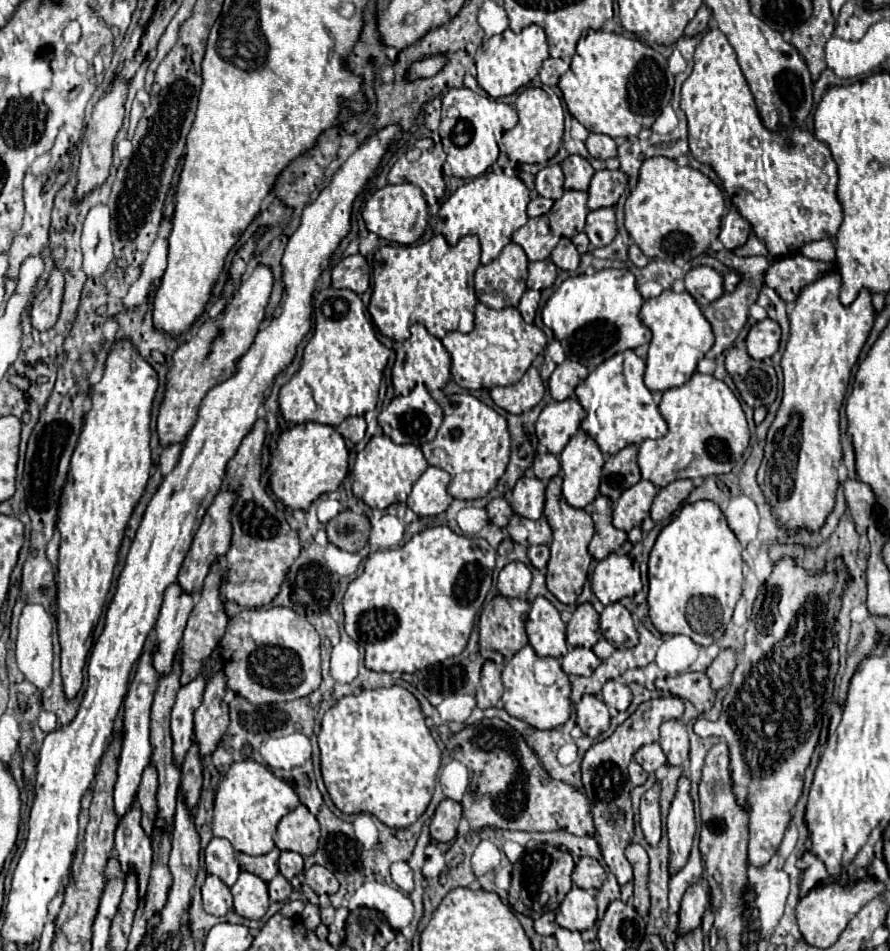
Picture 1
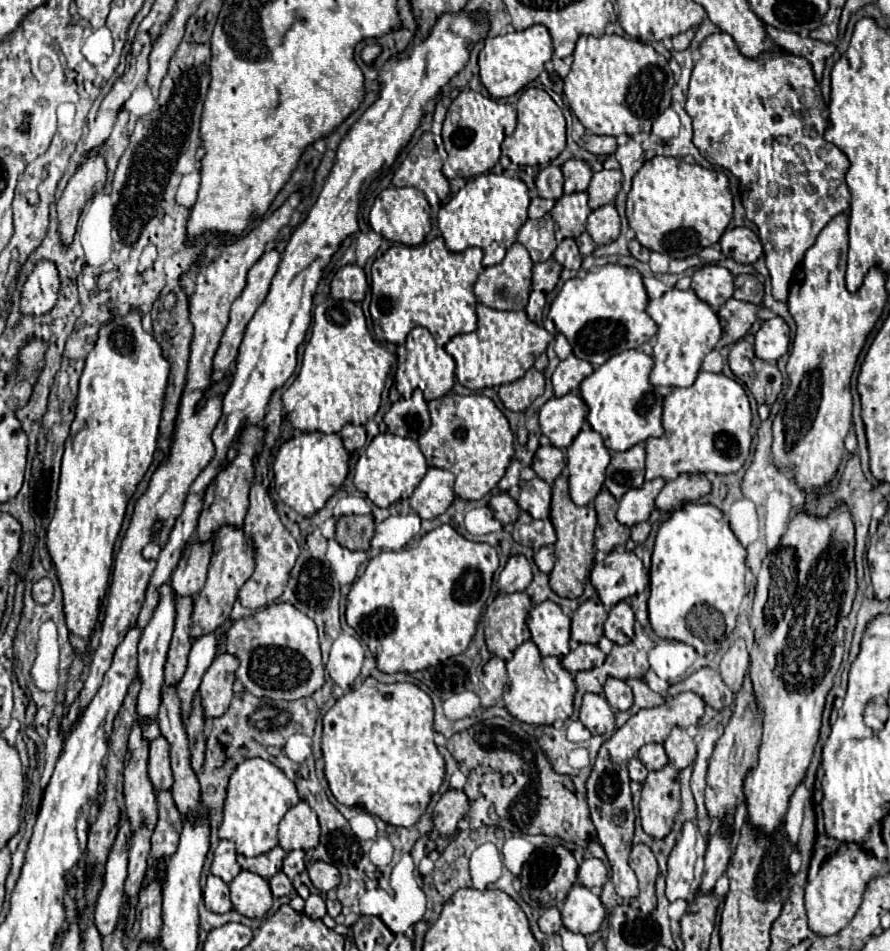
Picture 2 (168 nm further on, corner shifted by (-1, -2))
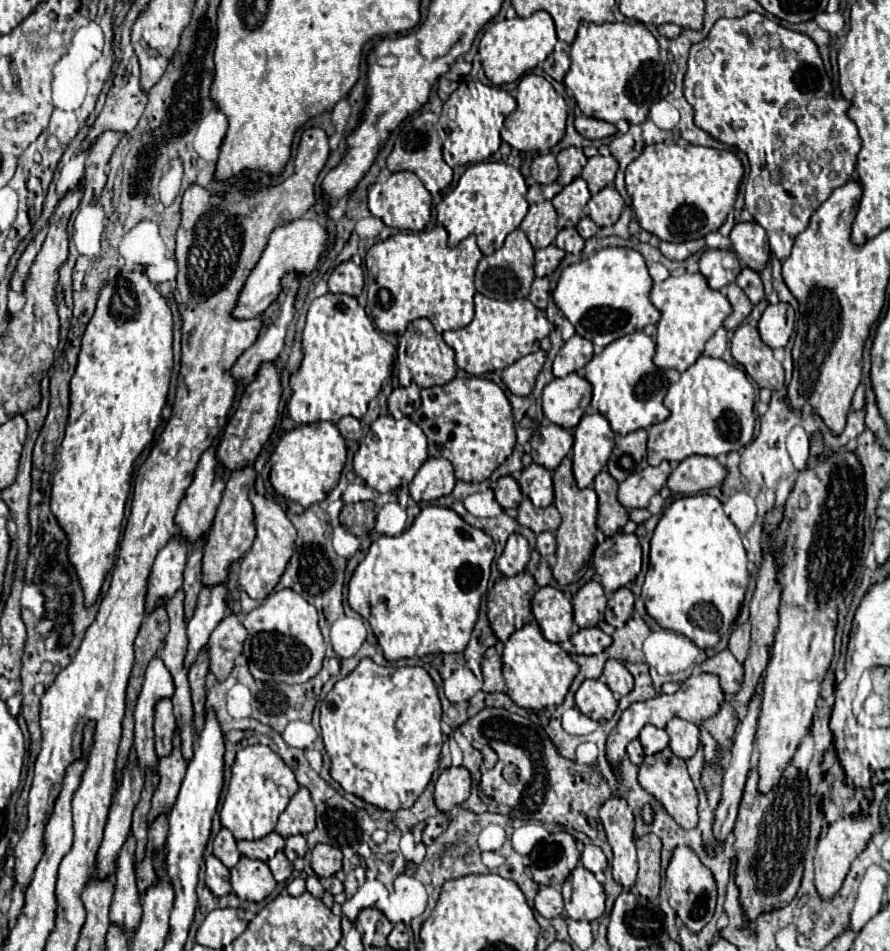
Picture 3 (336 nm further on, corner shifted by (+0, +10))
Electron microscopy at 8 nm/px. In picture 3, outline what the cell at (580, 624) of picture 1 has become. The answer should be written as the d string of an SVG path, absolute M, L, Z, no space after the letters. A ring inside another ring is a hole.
M590 580L584 584L578 594L572 598L574 606L574 622L578 628L592 628L604 618L604 608L606 608L606 594L600 582Z

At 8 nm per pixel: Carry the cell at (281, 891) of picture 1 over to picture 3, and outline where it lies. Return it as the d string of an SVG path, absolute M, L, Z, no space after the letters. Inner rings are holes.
M276 852L276 856L268 860L268 866L270 866L276 882L286 882L292 876L292 864L284 856L284 852Z

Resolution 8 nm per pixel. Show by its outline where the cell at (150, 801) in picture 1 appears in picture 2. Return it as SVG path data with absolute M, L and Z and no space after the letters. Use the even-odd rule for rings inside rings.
M159 736L149 746L149 776L153 780L155 792L159 792L161 788L171 788L173 774L169 766L169 742Z

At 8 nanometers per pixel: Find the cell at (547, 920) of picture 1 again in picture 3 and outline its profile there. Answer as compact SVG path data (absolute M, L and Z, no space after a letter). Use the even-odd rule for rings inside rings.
M542 886L542 888L538 890L538 894L536 894L534 908L536 908L544 918L556 918L556 916L560 916L560 914L564 912L560 888Z

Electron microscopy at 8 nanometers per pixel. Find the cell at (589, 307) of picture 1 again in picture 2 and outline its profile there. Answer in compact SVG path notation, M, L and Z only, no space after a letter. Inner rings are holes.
M605 264L595 272L567 280L551 304L549 318L567 336L577 358L599 366L623 350L641 348L657 334L657 324L645 312L647 302L649 298L637 268Z

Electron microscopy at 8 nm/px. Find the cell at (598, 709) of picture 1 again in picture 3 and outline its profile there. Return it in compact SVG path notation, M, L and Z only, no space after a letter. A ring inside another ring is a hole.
M584 680L574 700L576 708L592 720L608 720L618 708L618 702L602 680Z

